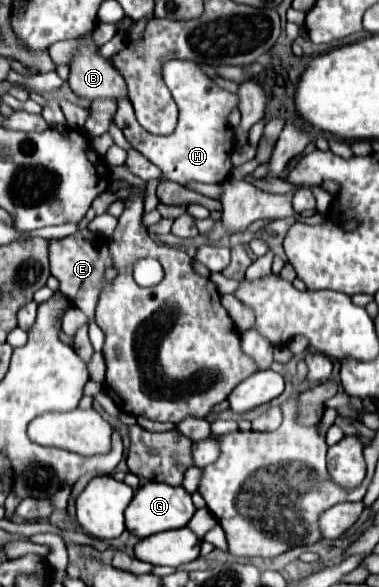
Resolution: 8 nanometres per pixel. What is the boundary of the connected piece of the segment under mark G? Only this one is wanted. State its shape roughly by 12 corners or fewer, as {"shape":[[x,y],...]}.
{"shape":[[158,481],[142,485],[124,511],[138,539],[184,527],[190,493]]}

